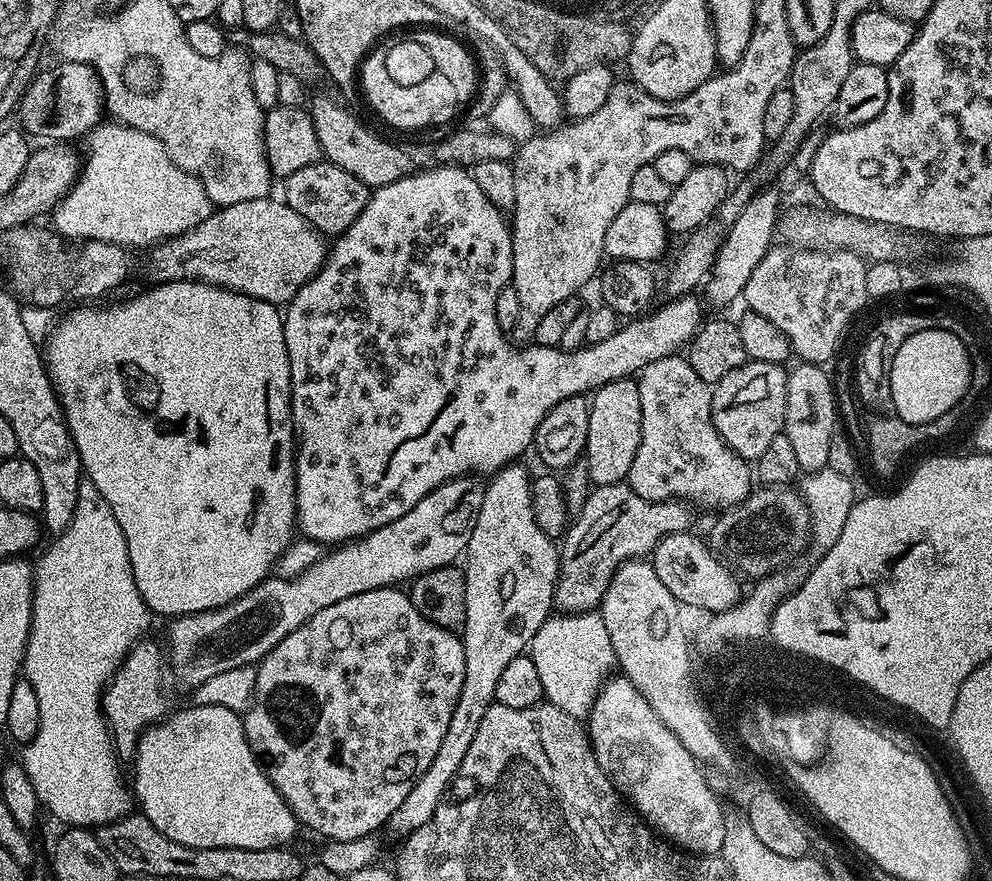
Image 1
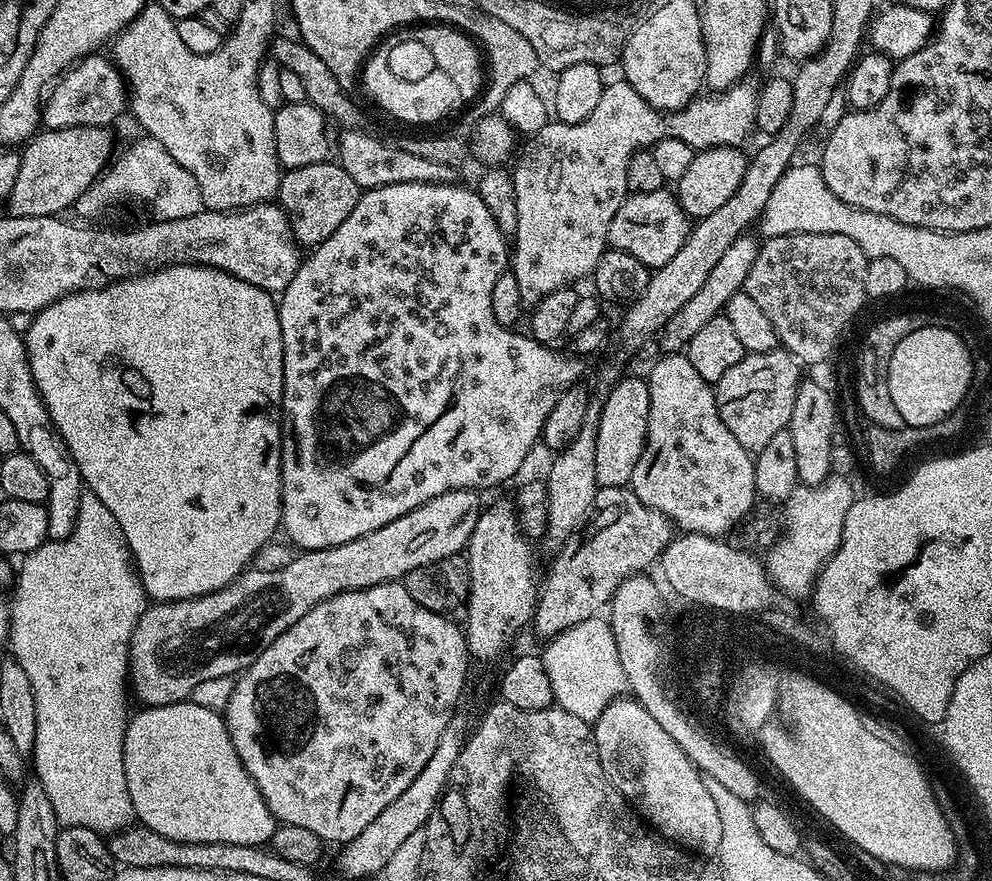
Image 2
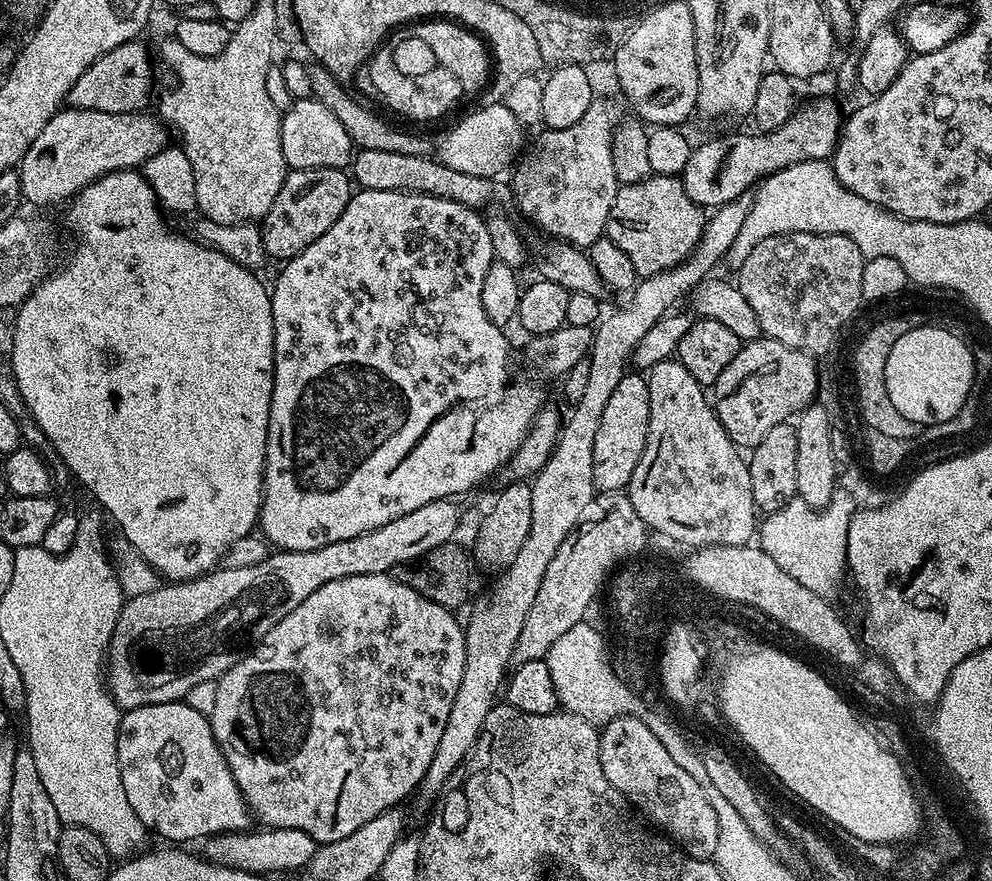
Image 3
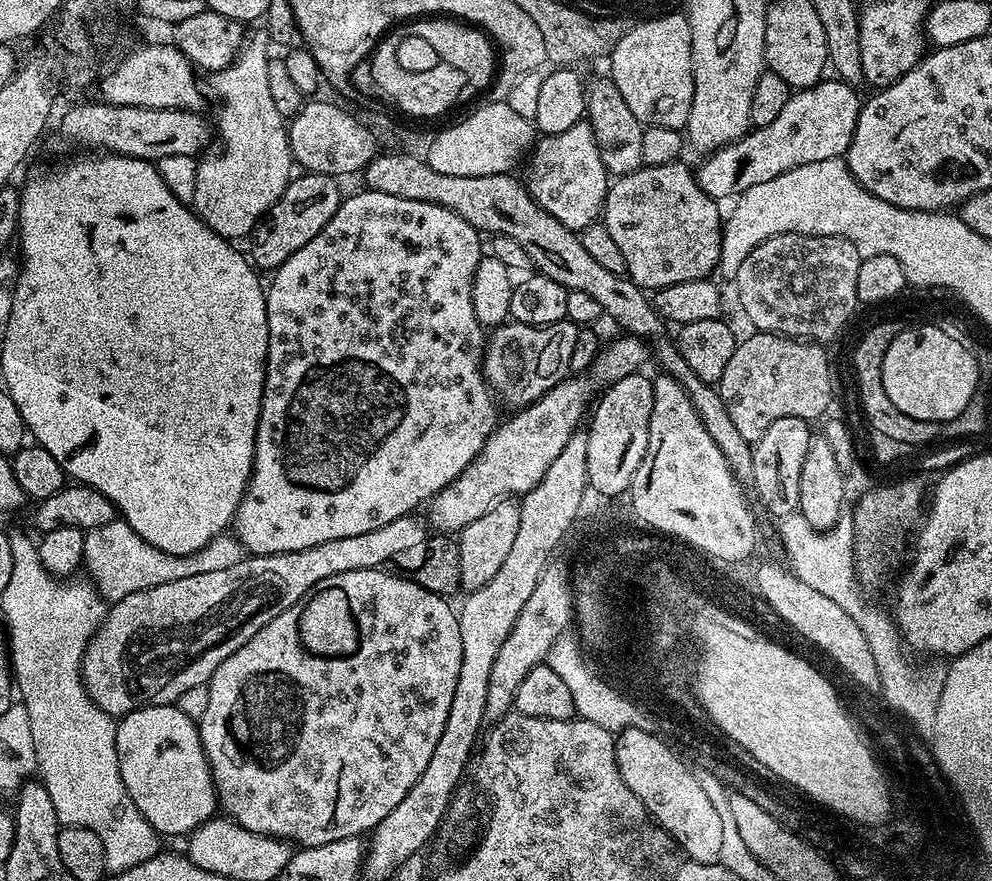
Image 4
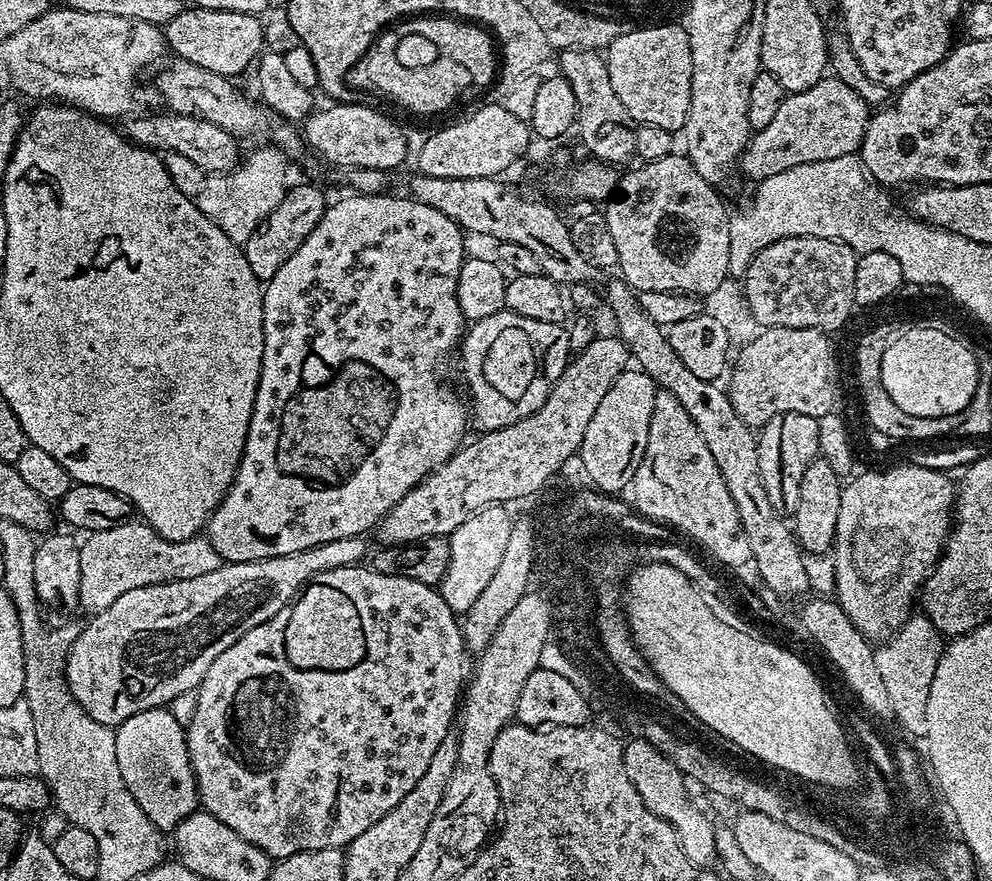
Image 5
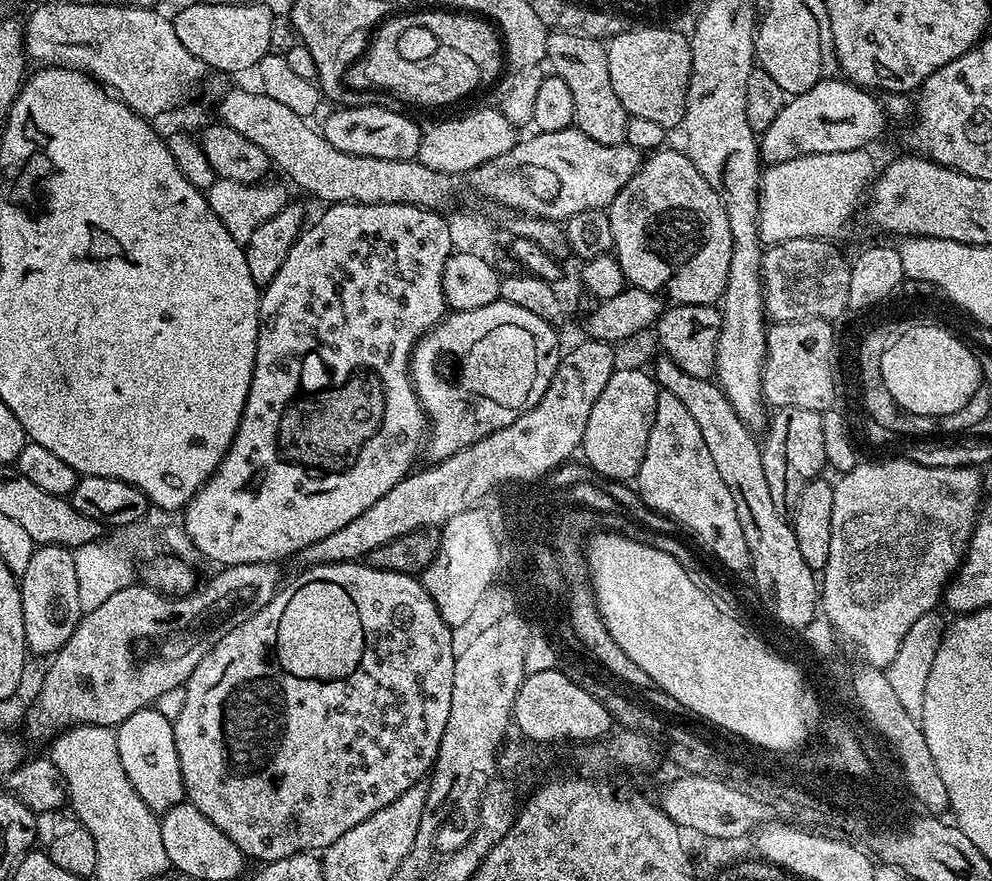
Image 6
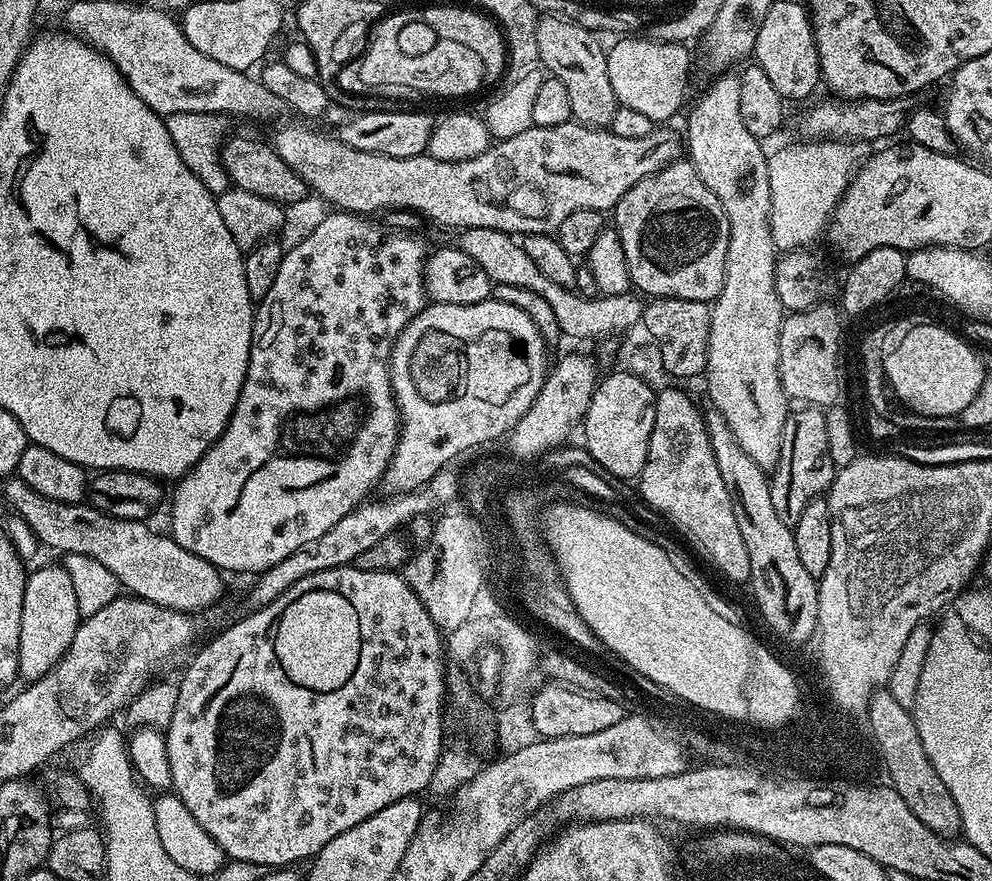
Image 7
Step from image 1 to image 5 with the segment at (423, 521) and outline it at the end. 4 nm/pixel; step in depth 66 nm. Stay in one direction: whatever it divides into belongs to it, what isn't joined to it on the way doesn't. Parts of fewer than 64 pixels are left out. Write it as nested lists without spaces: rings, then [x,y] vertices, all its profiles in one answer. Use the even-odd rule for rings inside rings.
[[[351,536],[338,542],[319,544],[298,554],[237,564],[224,562],[220,568],[198,578],[166,581],[127,591],[106,610],[93,615],[84,629],[76,632],[76,641],[68,649],[68,661],[64,663],[64,680],[68,683],[70,694],[78,706],[94,718],[94,722],[102,722],[107,728],[115,729],[126,722],[126,718],[142,714],[142,710],[165,707],[178,698],[178,694],[195,692],[202,678],[206,678],[206,670],[210,670],[214,658],[218,658],[222,650],[230,650],[242,634],[274,618],[274,614],[291,604],[304,585],[318,573],[359,563],[366,552],[365,542],[363,537]]]

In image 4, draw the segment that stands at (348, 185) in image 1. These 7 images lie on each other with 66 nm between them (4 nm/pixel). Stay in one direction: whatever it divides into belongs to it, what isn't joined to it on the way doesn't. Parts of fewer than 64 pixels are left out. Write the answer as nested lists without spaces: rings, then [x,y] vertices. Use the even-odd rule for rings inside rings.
[[[305,171],[293,175],[282,198],[274,202],[267,216],[256,225],[256,231],[250,240],[250,259],[253,265],[260,270],[275,270],[282,266],[282,262],[286,262],[286,258],[290,258],[290,254],[302,250],[302,246],[306,246],[306,242],[310,242],[310,238],[314,238],[314,234],[318,234],[318,230],[322,230],[330,218],[334,218],[342,199],[340,184],[337,177],[321,172]]]

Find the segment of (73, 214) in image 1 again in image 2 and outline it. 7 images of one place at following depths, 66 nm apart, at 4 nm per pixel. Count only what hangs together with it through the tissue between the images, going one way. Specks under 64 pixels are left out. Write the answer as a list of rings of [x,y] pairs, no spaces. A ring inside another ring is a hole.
[[[151,138],[143,139],[134,141],[121,156],[119,153],[109,163],[100,179],[76,201],[75,211],[80,211],[84,216],[100,216],[115,200],[120,200],[123,196],[149,204],[157,212],[155,215],[162,220],[182,218],[187,213],[201,211],[200,191],[198,182],[194,182],[194,174],[178,166],[162,142]]]

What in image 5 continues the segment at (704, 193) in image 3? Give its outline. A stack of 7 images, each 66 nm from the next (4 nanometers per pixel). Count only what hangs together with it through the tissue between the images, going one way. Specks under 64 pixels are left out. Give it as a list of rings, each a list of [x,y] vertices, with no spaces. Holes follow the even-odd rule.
[[[835,78],[819,80],[814,86],[810,86],[810,90],[785,95],[782,106],[778,106],[777,112],[774,113],[774,122],[759,129],[744,147],[744,152],[740,155],[739,171],[745,172],[752,182],[759,182],[774,178],[774,174],[782,174],[782,170],[806,166],[806,162],[826,162],[826,158],[842,158],[859,153],[869,115],[868,104],[850,86],[846,86],[845,82]]]

